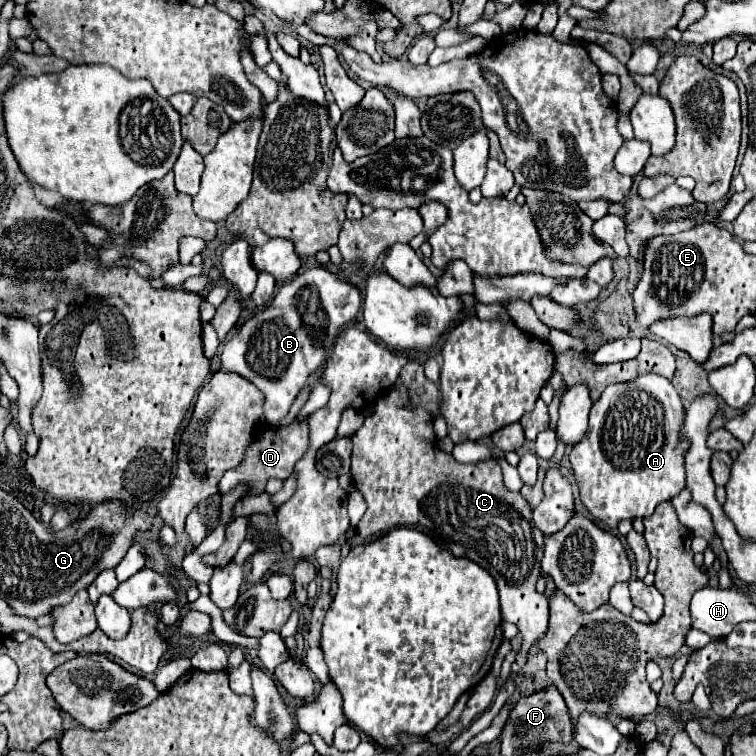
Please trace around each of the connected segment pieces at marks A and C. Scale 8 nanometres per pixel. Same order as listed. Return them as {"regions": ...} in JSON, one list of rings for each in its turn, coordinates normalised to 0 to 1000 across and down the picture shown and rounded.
{"regions":[[[[853,495],[845,497],[845,503],[808,508],[800,513],[795,526],[784,532],[779,569],[774,571],[771,582],[755,593],[753,606],[755,619],[761,624],[761,635],[766,638],[766,659],[787,688],[803,693],[808,701],[816,701],[821,688],[858,685],[874,664],[888,661],[906,648],[906,622],[901,619],[903,590],[898,585],[898,563],[903,556],[903,545],[903,532],[888,503],[869,495]]],[[[520,516],[499,529],[496,545],[483,553],[464,582],[464,627],[485,664],[485,677],[472,693],[478,712],[501,712],[520,698],[541,696],[573,704],[567,709],[599,735],[636,746],[657,770],[665,820],[687,828],[692,852],[684,878],[694,881],[700,857],[721,841],[726,825],[726,794],[708,780],[721,706],[708,698],[700,664],[668,646],[657,611],[610,614],[586,598],[578,590],[570,548],[560,540],[541,545]]]]}

